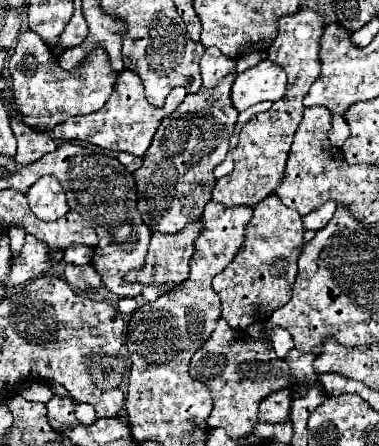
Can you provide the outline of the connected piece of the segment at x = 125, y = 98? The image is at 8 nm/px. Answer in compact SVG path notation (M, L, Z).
M122 70L116 80L110 100L98 112L92 112L86 116L74 116L74 118L66 120L64 124L58 124L58 128L52 130L52 136L56 140L82 140L82 142L90 142L90 144L96 144L106 150L144 156L160 120L164 116L172 114L182 104L184 96L186 96L184 88L174 88L174 92L170 92L170 96L166 96L164 108L154 108L144 96L142 80L134 72Z

